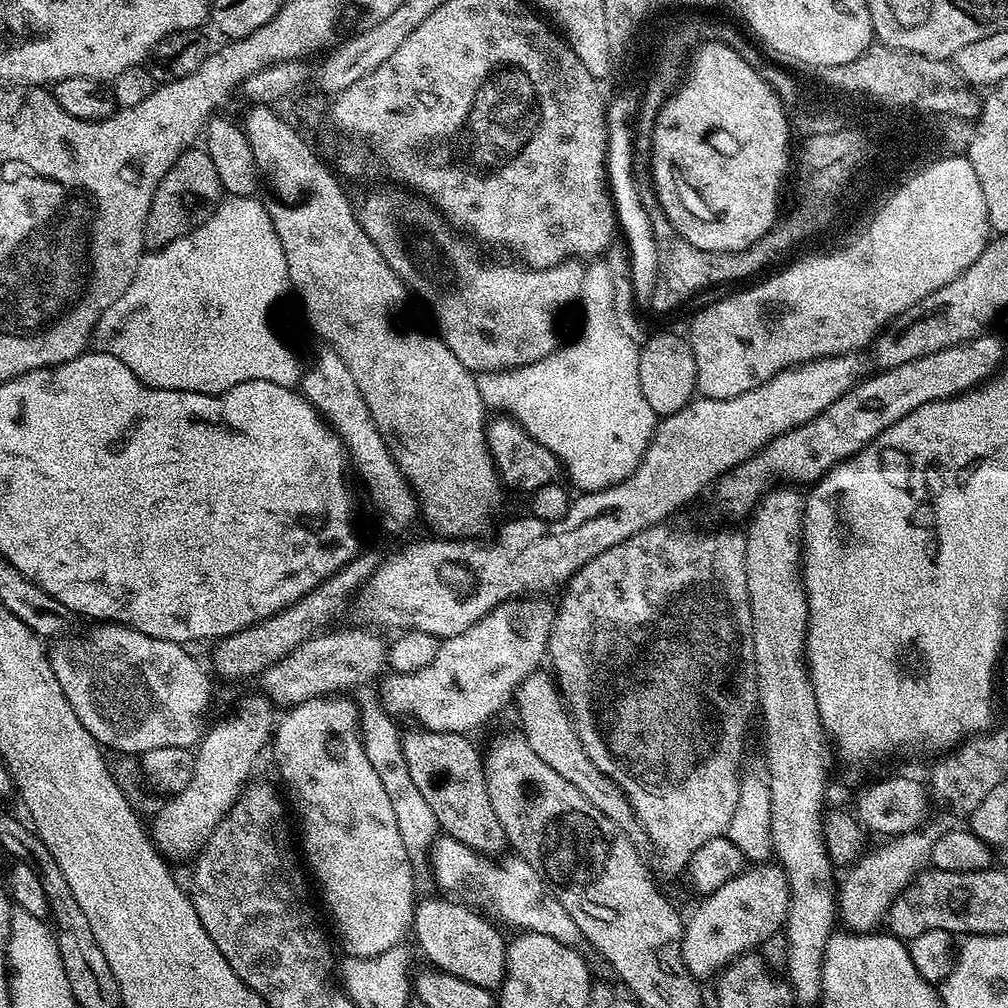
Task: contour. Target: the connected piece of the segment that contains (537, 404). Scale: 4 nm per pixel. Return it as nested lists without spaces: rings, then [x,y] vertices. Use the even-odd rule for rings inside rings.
[[[557,346],[551,350],[545,351],[541,360],[535,360],[529,364],[519,364],[516,368],[504,368],[501,372],[481,372],[476,377],[478,390],[482,394],[482,402],[485,409],[492,410],[497,408],[496,412],[507,414],[516,420],[534,439],[541,443],[546,449],[560,461],[560,467],[572,479],[571,487],[579,490],[581,493],[597,492],[603,488],[614,486],[622,482],[630,473],[640,464],[640,459],[644,457],[645,450],[648,449],[648,443],[652,441],[652,435],[658,423],[658,417],[654,410],[650,410],[650,402],[642,398],[642,386],[638,386],[638,364],[637,354],[639,349],[633,352],[564,352]]]

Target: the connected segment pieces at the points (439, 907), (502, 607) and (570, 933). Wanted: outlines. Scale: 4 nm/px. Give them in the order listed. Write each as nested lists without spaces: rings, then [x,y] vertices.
[[[421,899],[412,916],[410,928],[411,931],[416,931],[416,940],[428,959],[425,961],[441,972],[449,972],[466,982],[474,982],[474,986],[489,990],[499,989],[504,980],[508,953],[506,936],[499,932],[501,929],[487,915],[473,910],[467,903],[455,904],[452,901],[455,899],[444,899],[448,900]]]
[[[517,598],[503,600],[490,610],[474,626],[462,630],[462,634],[454,634],[450,638],[440,640],[438,654],[434,654],[434,662],[422,670],[413,672],[392,672],[379,681],[380,701],[394,718],[401,718],[409,712],[416,716],[415,723],[421,728],[429,728],[435,732],[462,732],[472,734],[479,724],[484,724],[504,703],[513,699],[516,687],[531,672],[545,663],[550,638],[550,626],[556,617],[553,601],[548,598]]]
[[[440,834],[430,849],[430,876],[436,879],[438,887],[448,891],[445,893],[456,894],[452,892],[460,891],[472,896],[471,903],[481,904],[476,906],[501,925],[509,924],[510,927],[516,928],[512,930],[546,934],[563,944],[579,945],[582,937],[578,922],[574,922],[574,918],[566,914],[566,906],[558,902],[551,888],[545,884],[544,877],[538,875],[534,866],[530,866],[530,862],[520,856],[508,854],[504,858],[499,864],[496,861],[499,859],[483,852],[475,852],[452,836]]]

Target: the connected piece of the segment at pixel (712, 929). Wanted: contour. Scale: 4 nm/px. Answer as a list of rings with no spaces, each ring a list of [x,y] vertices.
[[[756,862],[730,878],[722,886],[703,897],[704,901],[692,912],[692,917],[684,920],[684,936],[680,939],[680,949],[684,964],[690,974],[697,978],[715,977],[728,967],[737,956],[755,949],[755,944],[763,945],[768,937],[775,936],[785,923],[790,903],[788,879],[783,868],[775,862]]]

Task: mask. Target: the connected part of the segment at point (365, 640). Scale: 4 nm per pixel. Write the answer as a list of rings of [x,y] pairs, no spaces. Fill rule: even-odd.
[[[368,626],[356,628],[340,628],[337,632],[324,630],[315,639],[303,640],[294,650],[290,650],[278,662],[274,662],[258,677],[259,691],[276,706],[291,706],[301,704],[310,698],[318,696],[333,696],[335,694],[351,693],[358,686],[376,684],[385,675],[388,663],[388,644],[379,631]]]

